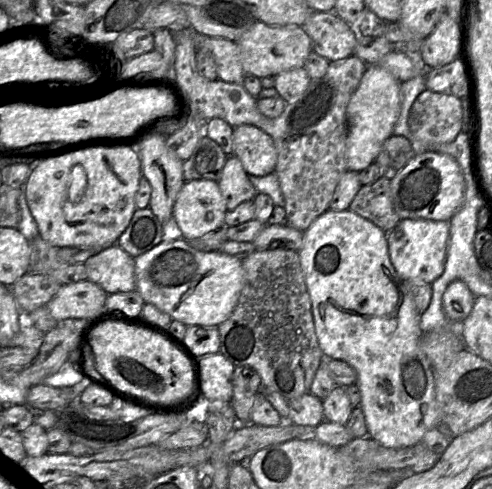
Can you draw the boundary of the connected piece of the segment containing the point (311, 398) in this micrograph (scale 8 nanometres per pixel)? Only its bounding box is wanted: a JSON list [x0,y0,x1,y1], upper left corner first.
[287,393,324,429]

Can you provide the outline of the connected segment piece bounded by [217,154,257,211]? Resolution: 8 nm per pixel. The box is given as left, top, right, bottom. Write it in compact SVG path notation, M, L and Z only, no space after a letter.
M234 154L228 156L217 183L228 211L233 210L242 202L253 201L257 194L248 173Z

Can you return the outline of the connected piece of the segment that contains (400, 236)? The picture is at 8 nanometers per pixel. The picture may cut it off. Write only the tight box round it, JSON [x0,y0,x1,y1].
[386,219,449,284]

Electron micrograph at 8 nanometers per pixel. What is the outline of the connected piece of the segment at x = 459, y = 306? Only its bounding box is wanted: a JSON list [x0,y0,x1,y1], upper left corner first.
[443,280,475,322]

